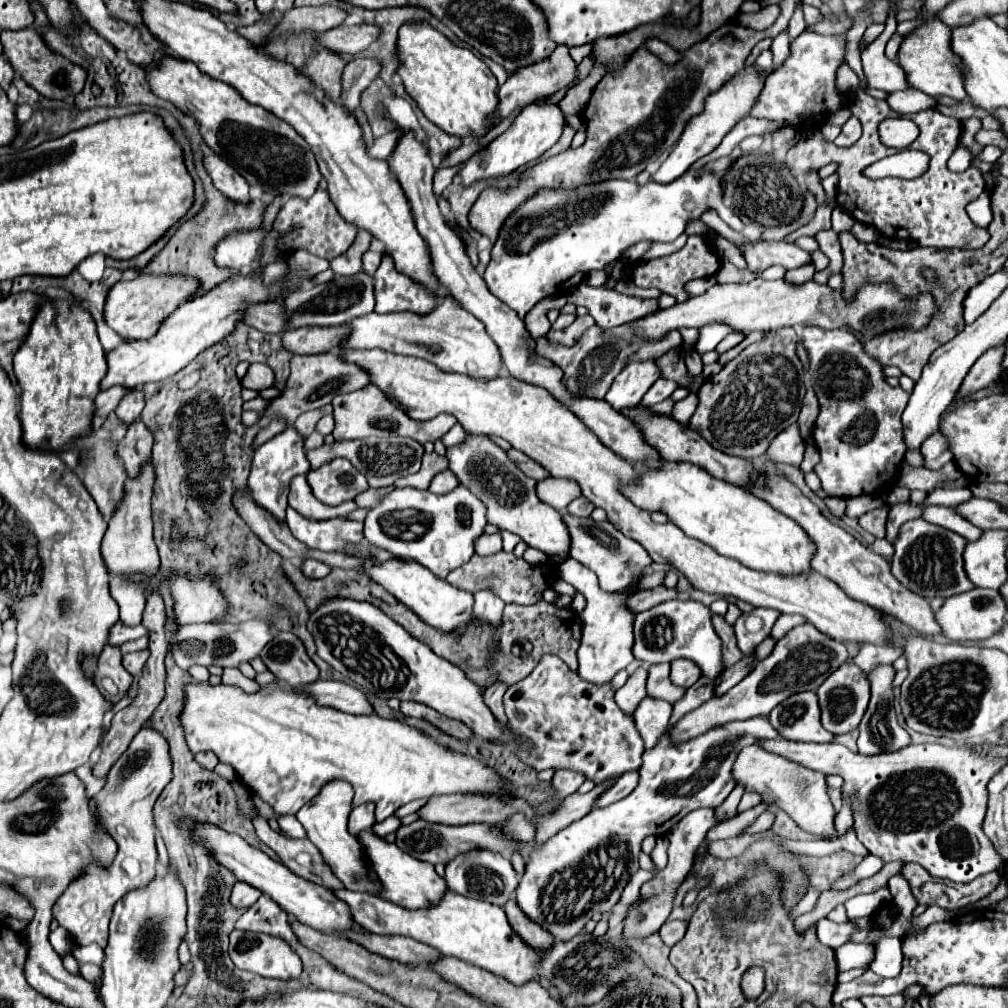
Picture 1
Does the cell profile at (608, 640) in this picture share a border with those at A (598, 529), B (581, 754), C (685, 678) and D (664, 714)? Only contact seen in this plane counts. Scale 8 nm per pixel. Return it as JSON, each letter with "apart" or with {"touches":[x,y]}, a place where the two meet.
{"A":{"touches":[598,578]},"B":{"touches":[590,681]},"C":"apart","D":"apart"}

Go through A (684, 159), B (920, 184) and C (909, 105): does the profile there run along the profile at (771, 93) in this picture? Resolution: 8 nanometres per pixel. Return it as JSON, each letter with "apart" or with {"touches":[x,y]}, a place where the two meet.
{"A":{"touches":[760,93]},"B":{"touches":[811,128]},"C":"apart"}

